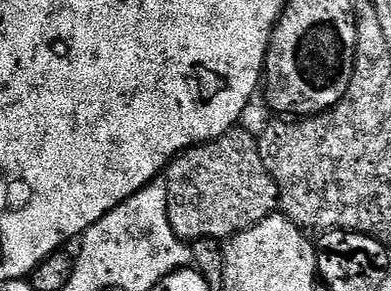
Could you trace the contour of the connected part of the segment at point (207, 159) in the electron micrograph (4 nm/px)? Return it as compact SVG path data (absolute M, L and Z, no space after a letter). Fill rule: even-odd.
M222 136L214 138L212 142L202 142L200 146L193 146L190 150L184 150L182 154L178 154L163 171L163 179L165 178L165 202L163 198L163 214L169 217L169 226L173 229L173 234L177 238L189 238L188 240L228 240L234 234L243 232L247 228L257 226L264 222L269 214L274 213L275 207L269 202L269 188L264 177L256 178L253 170L249 167L249 162L245 159L245 154L232 142L232 137Z

